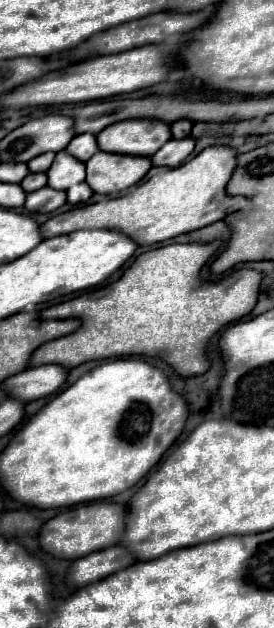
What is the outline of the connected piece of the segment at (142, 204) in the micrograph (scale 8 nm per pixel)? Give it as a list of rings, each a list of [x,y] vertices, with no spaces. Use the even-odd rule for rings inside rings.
[[[212,145],[198,153],[192,161],[186,161],[180,167],[166,169],[152,179],[128,189],[122,195],[104,199],[92,205],[80,205],[66,213],[54,215],[48,219],[44,227],[44,237],[66,235],[76,229],[90,229],[90,227],[112,227],[132,235],[140,245],[158,243],[180,233],[188,233],[194,229],[202,229],[214,221],[224,219],[226,215],[240,211],[248,205],[248,199],[238,195],[232,197],[226,193],[228,179],[236,169],[238,153],[228,145]]]

